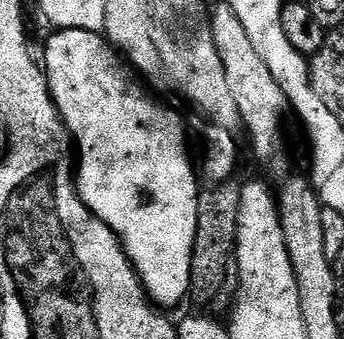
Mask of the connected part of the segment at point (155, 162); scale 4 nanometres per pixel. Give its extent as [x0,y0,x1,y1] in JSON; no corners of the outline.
[44,30,200,308]

